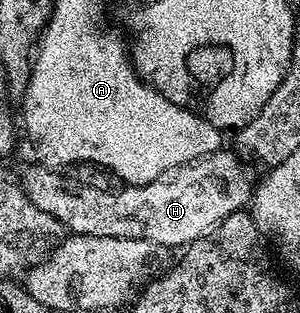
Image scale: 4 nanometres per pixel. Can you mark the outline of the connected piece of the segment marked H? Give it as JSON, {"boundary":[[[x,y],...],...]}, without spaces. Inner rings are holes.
{"boundary":[[[226,150],[203,156],[149,184],[125,186],[116,192],[107,188],[82,188],[70,184],[63,177],[66,175],[56,169],[38,167],[24,170],[22,190],[37,210],[45,210],[45,214],[57,218],[68,233],[148,240],[153,246],[164,244],[167,248],[186,246],[217,230],[231,212],[246,209],[253,195],[253,180],[251,184],[246,166]]]}

